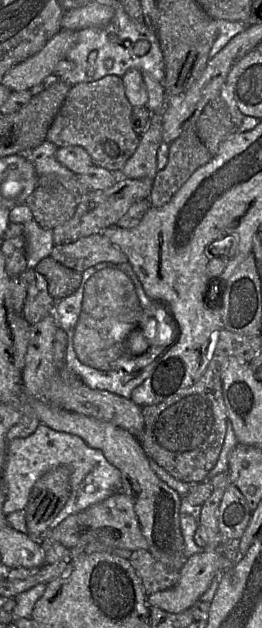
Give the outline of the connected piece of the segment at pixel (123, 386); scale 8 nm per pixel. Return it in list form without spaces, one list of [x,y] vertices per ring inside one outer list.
[[[102,262],[82,272],[82,276],[82,283],[78,290],[70,296],[60,301],[57,301],[54,308],[54,315],[58,323],[58,327],[62,328],[68,336],[65,364],[68,366],[68,368],[73,370],[80,377],[80,379],[90,388],[109,391],[124,398],[131,399],[132,392],[141,384],[143,384],[143,382],[150,376],[151,372],[156,367],[156,360],[158,360],[162,356],[165,350],[174,341],[174,328],[172,324],[168,324],[167,322],[164,325],[159,324],[159,331],[162,335],[160,335],[158,339],[153,339],[153,343],[150,346],[149,350],[142,355],[132,355],[128,349],[128,337],[130,333],[135,329],[137,323],[141,322],[146,325],[151,317],[154,317],[156,312],[154,303],[157,302],[153,302],[152,299],[150,299],[149,296],[146,294],[141,282],[139,281],[129,262],[121,264]]]

